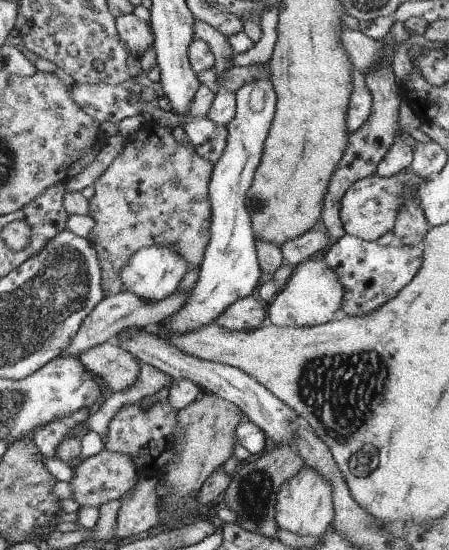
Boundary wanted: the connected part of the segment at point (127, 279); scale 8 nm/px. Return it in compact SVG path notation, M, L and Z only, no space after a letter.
M144 246L131 253L128 262L120 270L120 280L125 290L134 294L136 298L155 303L168 298L171 292L177 290L178 282L182 280L185 272L187 270L184 258L170 246Z

